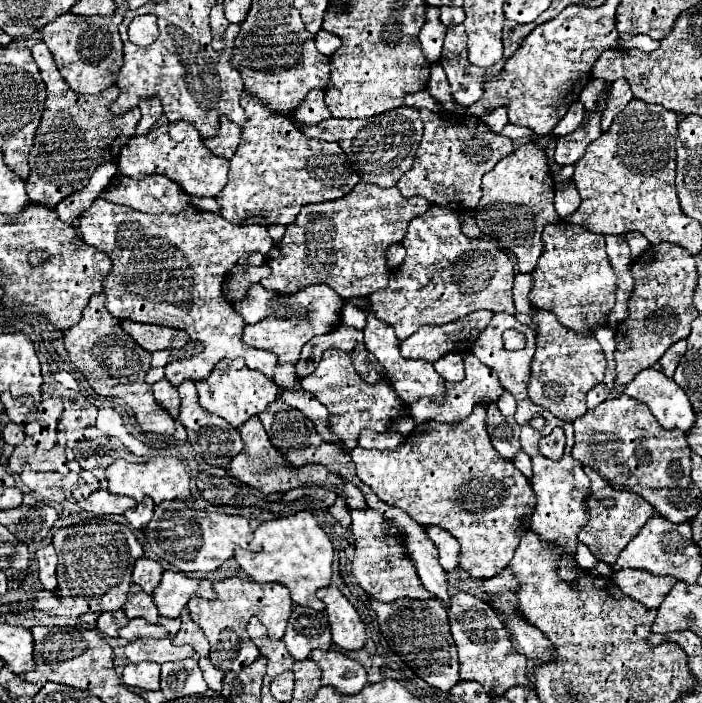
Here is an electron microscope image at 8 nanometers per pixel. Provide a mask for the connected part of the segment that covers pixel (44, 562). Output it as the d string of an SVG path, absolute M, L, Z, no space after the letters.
M42 544L36 550L36 560L38 560L38 572L40 572L42 586L52 590L52 592L56 592L56 588L58 588L58 582L56 582L56 564L58 564L58 558L56 558L54 546L52 544Z

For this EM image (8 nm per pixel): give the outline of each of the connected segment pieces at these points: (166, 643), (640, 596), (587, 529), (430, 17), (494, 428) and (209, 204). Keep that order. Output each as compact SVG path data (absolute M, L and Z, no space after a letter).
M170 636L160 640L132 640L124 646L124 654L130 662L142 662L150 660L156 664L172 662L172 660L184 660L194 656L194 650L190 646L176 646Z
M628 568L616 572L614 582L626 596L638 600L648 610L656 610L658 604L664 600L664 596L670 592L670 588L676 584L676 578L652 576L650 572Z
M584 466L584 472L590 478L590 496L586 500L588 506L588 522L586 526L580 528L578 538L580 542L584 542L590 552L594 554L596 560L614 564L614 560L618 558L620 550L640 532L640 528L654 516L654 508L652 504L648 504L642 496L636 496L634 492L628 490L616 490L612 488L606 480L602 480L592 468Z
M426 6L426 22L424 22L420 36L418 36L428 62L436 62L440 58L442 40L444 40L444 34L446 34L446 28L444 28L444 24L440 24L438 14L440 14L440 8Z
M488 404L488 418L486 418L486 430L490 436L490 442L494 450L502 456L512 460L520 452L520 426L514 418L502 416L502 412L496 408L496 404Z
M192 196L192 204L200 210L210 210L210 212L220 212L218 204L214 198L198 198L198 196Z

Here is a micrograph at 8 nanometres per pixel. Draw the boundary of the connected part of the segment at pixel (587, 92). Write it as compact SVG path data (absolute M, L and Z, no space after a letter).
M592 80L592 82L586 84L584 92L580 94L580 102L586 106L586 112L588 112L588 114L596 110L596 100L598 100L600 92L604 90L604 84L606 84L604 80Z

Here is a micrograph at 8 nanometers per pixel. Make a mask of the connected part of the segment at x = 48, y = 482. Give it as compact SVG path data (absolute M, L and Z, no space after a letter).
M22 464L22 467L20 472L12 473L21 473L19 475L21 483L45 500L62 503L66 494L71 493L76 488L81 489L85 498L92 493L89 486L81 479L79 473L72 472L69 469L66 474L62 474L58 470L46 470L46 472L31 470L28 464Z

